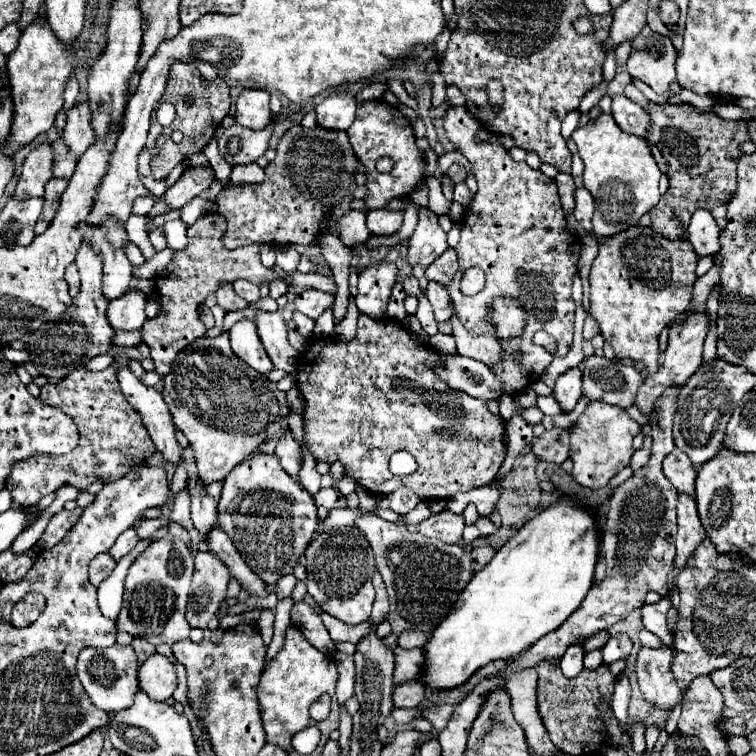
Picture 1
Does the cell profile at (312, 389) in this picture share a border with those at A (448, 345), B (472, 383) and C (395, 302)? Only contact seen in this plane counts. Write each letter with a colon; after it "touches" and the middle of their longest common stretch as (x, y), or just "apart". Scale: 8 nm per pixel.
A: touches (430, 347)
B: touches (449, 385)
C: touches (394, 319)

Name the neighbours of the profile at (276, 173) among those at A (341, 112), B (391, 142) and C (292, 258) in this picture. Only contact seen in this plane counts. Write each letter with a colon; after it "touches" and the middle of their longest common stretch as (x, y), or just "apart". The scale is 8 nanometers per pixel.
A: touches (330, 130)
B: touches (351, 147)
C: touches (282, 245)

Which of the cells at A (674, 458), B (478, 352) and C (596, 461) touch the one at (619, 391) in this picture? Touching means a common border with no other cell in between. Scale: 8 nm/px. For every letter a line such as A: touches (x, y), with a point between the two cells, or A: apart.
A: apart
B: apart
C: touches (608, 403)

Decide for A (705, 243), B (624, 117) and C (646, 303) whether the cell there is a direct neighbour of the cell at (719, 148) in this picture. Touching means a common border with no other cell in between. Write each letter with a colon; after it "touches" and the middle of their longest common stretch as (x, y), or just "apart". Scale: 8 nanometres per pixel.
A: touches (706, 211)
B: touches (649, 122)
C: touches (663, 235)

